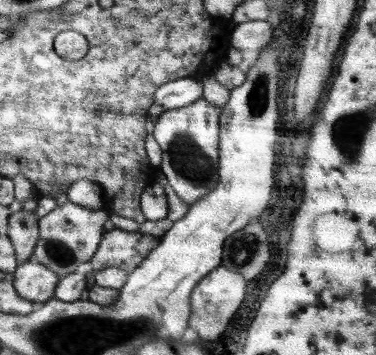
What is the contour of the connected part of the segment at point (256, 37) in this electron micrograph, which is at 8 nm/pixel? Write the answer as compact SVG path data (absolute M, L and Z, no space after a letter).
M255 19L237 24L231 33L231 45L238 50L262 50L270 43L274 24L270 20Z

